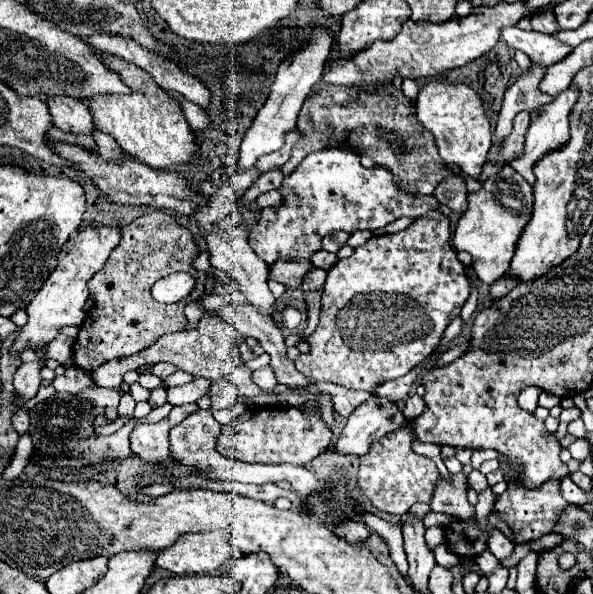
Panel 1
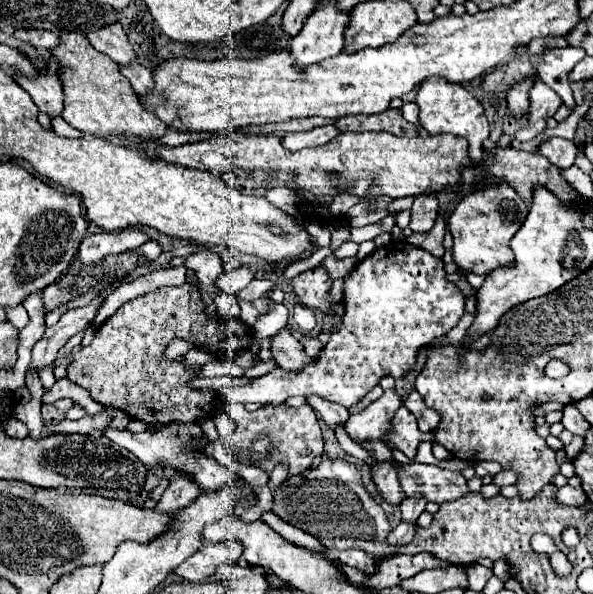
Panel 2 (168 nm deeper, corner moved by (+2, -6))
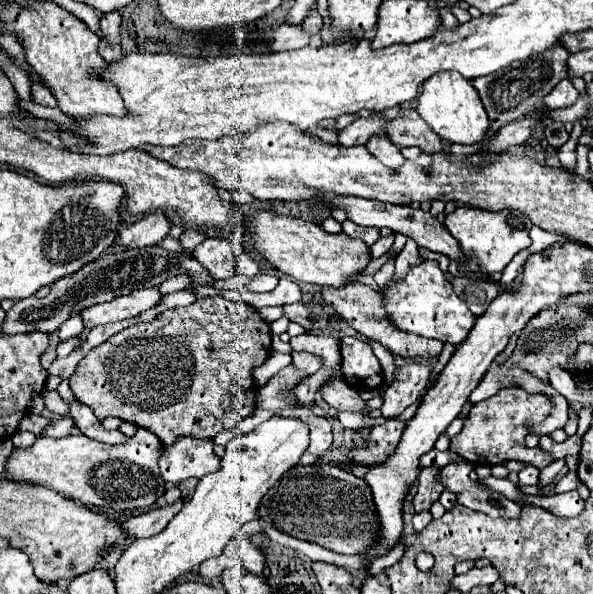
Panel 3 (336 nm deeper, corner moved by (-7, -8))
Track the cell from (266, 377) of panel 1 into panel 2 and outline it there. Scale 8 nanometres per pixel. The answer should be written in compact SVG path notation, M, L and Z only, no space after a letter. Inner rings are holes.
M389 242L387 246L377 248L373 254L363 258L345 278L343 278L343 306L345 312L341 316L341 324L331 332L327 346L321 354L311 360L299 374L291 374L291 370L273 368L271 372L251 378L243 386L227 386L221 390L221 396L227 402L259 402L259 404L283 404L289 396L309 396L319 394L335 404L345 408L355 406L367 392L371 392L381 378L391 376L401 380L407 376L415 364L421 348L429 346L435 338L445 336L465 314L465 294L459 286L447 280L447 272L443 268L443 260L433 256L431 252L399 242Z

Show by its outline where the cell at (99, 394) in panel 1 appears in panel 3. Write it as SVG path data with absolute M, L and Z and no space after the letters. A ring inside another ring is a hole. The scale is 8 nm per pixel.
M46 390L44 392L44 402L46 402L46 408L50 412L54 412L54 414L60 414L60 416L66 416L68 414L68 404L60 398L60 394L56 390L54 392Z

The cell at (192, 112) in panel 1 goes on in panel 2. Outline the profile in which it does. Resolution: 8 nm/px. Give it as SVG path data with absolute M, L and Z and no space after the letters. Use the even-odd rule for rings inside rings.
M137 64L137 66L121 66L121 72L125 72L125 76L129 78L133 90L139 96L147 96L153 90L153 74L151 74L151 70L143 68L141 64Z

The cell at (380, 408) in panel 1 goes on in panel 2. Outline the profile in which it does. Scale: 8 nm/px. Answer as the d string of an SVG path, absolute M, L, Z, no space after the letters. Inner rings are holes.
M385 390L383 396L371 402L363 412L351 414L345 422L345 432L357 444L369 440L385 440L391 434L391 418L401 406L401 394L397 390Z

